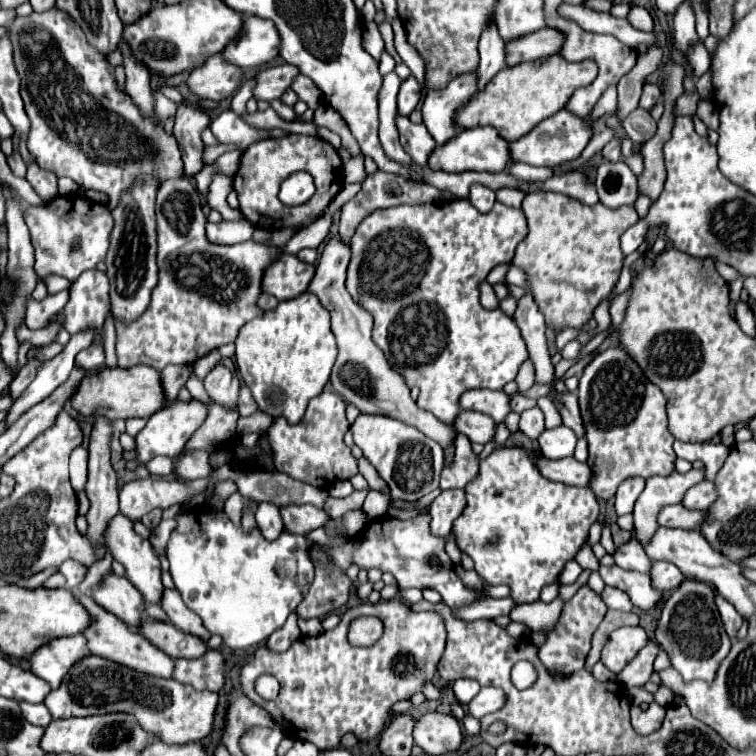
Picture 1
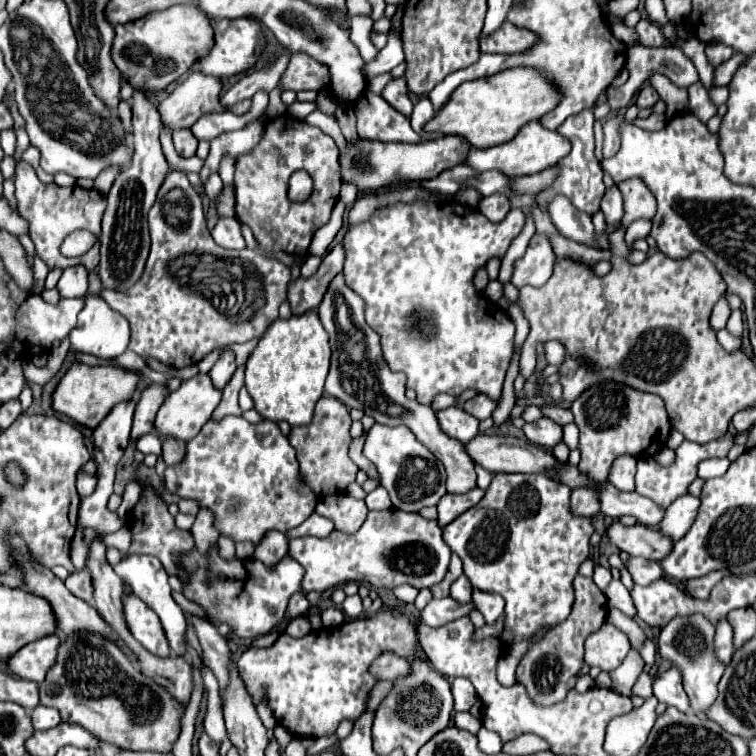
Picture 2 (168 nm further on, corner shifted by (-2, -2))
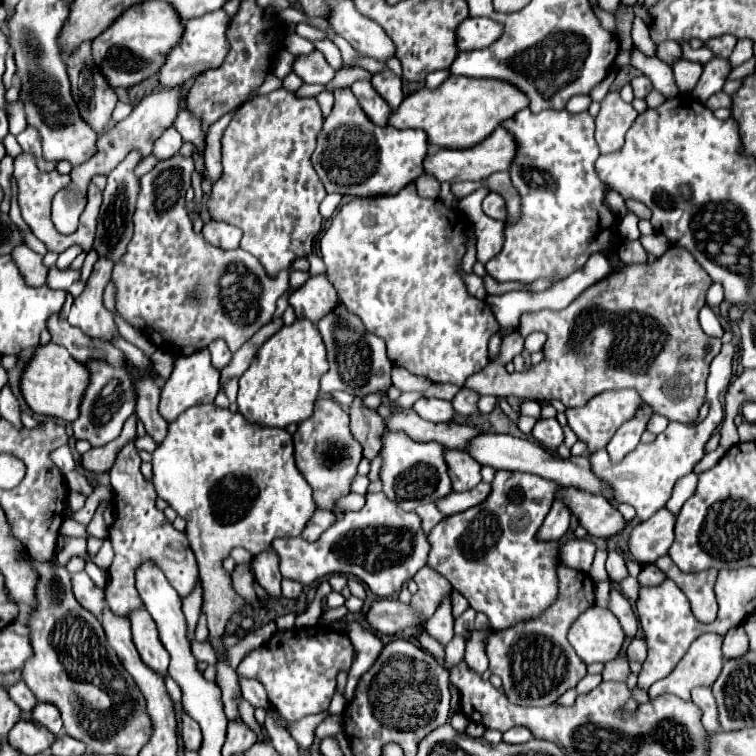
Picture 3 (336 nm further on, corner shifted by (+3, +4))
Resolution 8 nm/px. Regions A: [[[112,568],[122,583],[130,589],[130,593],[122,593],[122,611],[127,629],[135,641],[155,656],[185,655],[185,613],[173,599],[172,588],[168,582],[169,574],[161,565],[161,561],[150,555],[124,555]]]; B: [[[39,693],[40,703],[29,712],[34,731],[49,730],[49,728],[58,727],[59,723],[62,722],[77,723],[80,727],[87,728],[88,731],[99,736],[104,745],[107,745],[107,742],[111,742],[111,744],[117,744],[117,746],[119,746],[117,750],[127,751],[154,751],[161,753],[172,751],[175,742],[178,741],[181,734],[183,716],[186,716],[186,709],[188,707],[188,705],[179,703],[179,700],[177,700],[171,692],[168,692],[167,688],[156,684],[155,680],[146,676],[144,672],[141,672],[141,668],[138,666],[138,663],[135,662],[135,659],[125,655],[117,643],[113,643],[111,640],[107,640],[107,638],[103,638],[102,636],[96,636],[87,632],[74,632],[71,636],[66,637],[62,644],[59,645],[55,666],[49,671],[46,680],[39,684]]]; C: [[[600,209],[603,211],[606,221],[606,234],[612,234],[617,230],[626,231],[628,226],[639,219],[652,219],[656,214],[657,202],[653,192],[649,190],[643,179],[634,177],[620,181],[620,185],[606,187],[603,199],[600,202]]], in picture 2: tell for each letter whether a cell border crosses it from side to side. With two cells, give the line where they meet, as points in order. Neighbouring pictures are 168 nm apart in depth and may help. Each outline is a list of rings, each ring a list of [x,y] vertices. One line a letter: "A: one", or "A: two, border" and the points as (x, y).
A: two, border (130, 593), (132, 592), (138, 596), (159, 618), (159, 623), (172, 653)
B: two, border (39, 703), (54, 707), (59, 712), (59, 717), (62, 721)
C: two, border (619, 186), (623, 195), (621, 219), (617, 224), (606, 223)

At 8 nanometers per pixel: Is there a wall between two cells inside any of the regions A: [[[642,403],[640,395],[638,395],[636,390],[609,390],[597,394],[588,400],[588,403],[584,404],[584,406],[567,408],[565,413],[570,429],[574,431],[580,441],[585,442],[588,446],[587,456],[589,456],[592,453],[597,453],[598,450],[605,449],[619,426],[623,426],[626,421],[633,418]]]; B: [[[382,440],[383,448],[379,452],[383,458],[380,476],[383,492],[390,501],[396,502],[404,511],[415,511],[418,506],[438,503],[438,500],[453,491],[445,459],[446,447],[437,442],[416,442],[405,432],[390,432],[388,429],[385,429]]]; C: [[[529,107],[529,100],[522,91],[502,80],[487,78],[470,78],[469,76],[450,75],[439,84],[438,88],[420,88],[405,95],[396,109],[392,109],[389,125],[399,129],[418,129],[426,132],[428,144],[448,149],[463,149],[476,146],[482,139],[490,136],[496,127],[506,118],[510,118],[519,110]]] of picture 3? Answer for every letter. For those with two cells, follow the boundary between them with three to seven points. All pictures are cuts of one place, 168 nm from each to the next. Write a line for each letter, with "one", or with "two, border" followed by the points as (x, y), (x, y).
A: one
B: one
C: one

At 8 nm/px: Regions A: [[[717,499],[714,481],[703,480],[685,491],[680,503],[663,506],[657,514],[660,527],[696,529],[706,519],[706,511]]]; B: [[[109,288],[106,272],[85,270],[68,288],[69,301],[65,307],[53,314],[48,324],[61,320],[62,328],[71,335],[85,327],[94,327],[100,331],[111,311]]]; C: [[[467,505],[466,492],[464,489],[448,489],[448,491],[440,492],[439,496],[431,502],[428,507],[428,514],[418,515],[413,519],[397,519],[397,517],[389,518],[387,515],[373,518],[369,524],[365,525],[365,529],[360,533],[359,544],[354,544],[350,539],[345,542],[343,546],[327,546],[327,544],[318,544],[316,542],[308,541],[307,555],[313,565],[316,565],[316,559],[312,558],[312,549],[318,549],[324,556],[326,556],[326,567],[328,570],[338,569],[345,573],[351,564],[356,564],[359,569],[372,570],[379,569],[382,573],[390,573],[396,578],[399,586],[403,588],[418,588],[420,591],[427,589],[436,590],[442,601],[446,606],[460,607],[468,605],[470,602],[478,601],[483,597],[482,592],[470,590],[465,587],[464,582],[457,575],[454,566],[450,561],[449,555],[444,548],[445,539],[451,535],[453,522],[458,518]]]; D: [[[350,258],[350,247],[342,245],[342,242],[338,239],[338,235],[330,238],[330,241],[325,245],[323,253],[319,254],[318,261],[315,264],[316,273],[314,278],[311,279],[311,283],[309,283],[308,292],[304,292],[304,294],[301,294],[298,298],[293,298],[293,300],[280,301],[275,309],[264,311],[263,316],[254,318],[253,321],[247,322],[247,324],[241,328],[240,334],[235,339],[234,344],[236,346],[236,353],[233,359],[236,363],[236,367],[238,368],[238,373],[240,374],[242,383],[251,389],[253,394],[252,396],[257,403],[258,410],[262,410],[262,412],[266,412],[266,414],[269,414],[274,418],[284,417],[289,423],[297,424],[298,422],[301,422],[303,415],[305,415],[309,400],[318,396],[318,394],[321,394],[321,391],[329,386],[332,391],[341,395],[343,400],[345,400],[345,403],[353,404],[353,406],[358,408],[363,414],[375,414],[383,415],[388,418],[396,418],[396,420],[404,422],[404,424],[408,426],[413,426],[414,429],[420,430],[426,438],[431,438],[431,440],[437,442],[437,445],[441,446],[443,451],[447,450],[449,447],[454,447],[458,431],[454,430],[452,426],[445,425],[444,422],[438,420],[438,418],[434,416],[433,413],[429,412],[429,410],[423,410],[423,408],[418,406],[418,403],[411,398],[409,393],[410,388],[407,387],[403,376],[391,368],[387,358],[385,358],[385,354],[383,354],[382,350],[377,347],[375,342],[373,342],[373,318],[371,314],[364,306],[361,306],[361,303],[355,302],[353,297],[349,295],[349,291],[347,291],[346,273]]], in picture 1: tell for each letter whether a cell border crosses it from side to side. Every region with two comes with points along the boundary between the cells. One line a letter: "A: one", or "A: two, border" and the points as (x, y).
A: two, border (679, 504), (686, 509), (705, 511)
B: one
C: two, border (429, 513), (430, 530), (444, 540)
D: two, border (307, 292), (312, 293), (328, 312), (329, 328), (336, 344), (329, 385)

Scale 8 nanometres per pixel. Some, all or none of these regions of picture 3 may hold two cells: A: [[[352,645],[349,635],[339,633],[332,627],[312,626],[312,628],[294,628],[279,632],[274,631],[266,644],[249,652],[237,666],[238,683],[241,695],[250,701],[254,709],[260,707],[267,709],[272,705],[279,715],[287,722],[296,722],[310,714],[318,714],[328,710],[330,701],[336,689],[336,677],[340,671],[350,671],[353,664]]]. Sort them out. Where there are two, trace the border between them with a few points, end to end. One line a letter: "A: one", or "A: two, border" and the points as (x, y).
A: two, border (239, 676), (244, 675), (257, 679), (265, 689), (267, 699), (271, 704)

